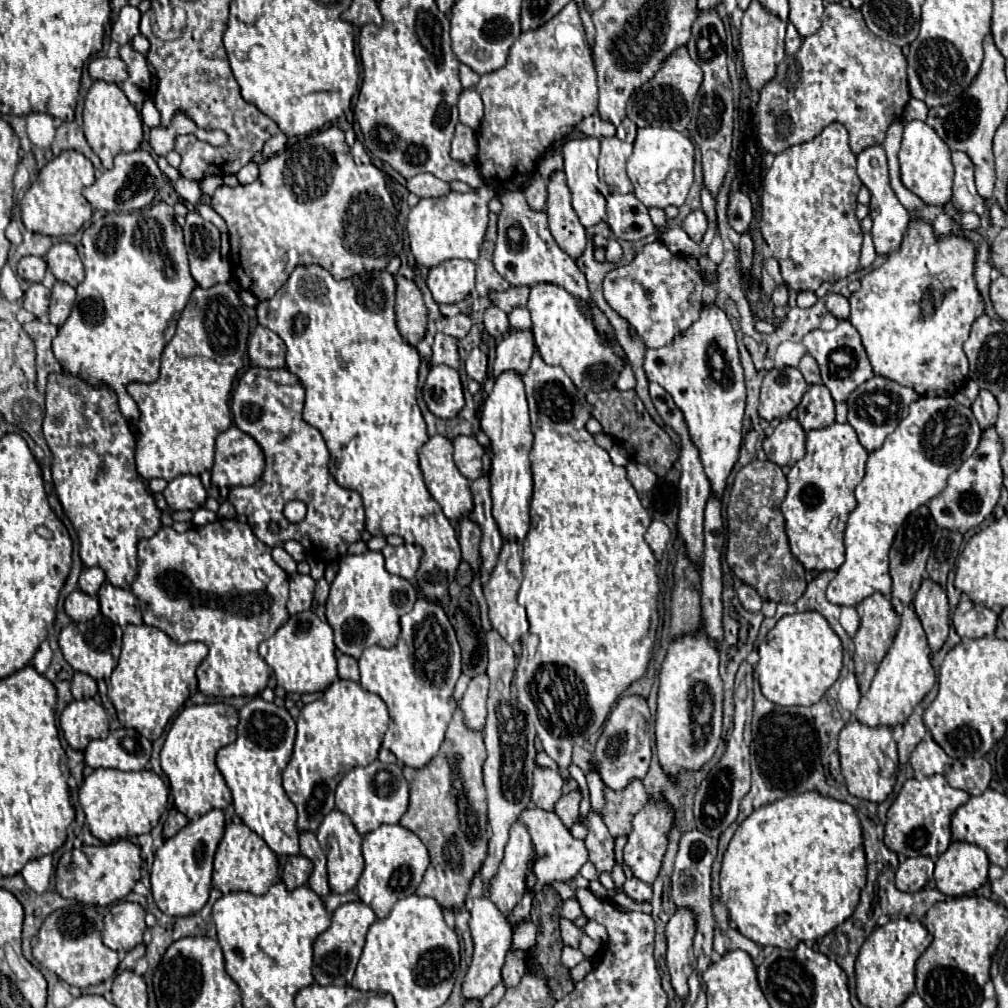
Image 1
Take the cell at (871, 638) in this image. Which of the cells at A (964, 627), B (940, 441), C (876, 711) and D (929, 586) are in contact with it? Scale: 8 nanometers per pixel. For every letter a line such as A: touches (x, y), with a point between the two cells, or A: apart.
A: apart
B: touches (869, 595)
C: touches (884, 656)
D: apart

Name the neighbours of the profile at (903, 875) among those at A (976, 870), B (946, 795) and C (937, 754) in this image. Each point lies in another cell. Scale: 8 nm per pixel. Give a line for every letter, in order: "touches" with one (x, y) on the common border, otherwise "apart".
A: touches (933, 869)
B: touches (918, 856)
C: apart

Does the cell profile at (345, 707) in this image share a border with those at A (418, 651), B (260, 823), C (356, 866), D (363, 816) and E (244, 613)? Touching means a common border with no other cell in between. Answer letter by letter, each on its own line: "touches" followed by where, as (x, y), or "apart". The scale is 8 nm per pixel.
A: touches (383, 702)
B: touches (282, 779)
C: touches (323, 819)
D: touches (345, 774)
E: apart

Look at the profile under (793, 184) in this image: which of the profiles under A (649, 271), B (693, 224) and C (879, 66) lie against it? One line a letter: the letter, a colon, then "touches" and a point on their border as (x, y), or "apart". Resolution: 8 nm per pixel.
A: apart
B: apart
C: touches (818, 134)

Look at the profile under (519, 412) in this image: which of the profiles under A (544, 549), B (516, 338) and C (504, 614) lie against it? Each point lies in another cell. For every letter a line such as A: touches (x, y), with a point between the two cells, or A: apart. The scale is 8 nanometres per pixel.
A: touches (529, 454)
B: touches (506, 370)
C: touches (513, 539)

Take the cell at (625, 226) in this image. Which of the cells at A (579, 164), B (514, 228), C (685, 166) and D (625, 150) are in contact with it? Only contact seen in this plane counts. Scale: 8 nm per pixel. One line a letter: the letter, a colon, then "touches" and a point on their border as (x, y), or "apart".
A: touches (604, 198)
B: apart
C: touches (638, 198)
D: touches (613, 190)

